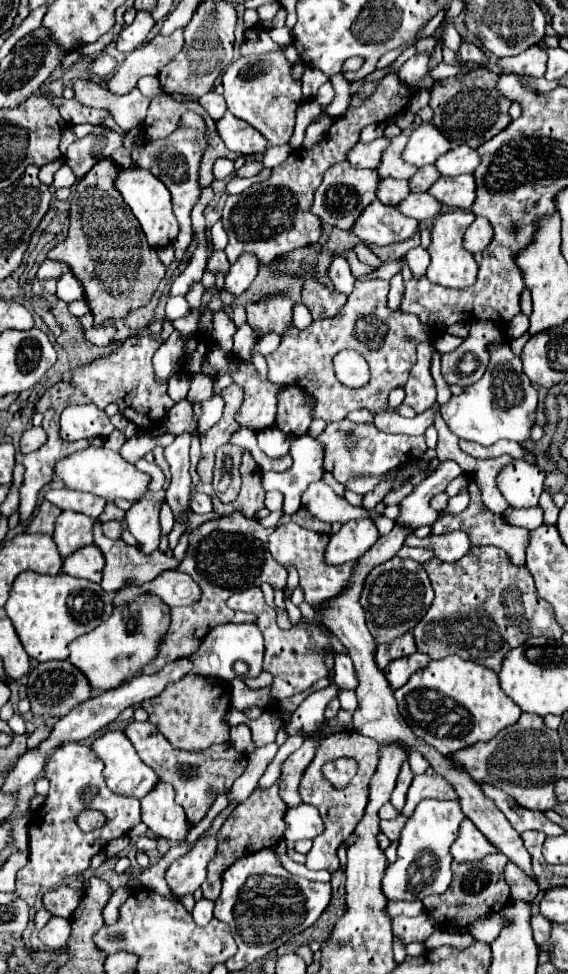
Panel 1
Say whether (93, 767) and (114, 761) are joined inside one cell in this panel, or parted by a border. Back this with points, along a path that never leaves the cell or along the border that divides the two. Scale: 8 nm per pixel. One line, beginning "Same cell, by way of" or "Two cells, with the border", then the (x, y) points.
Two cells, with the border (90, 747), (103, 761), (103, 776), (105, 777), (108, 789), (111, 789), (112, 793), (120, 794), (124, 797), (133, 797), (135, 800), (140, 799)

